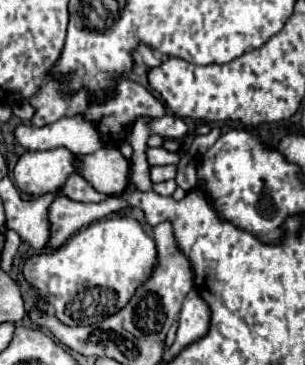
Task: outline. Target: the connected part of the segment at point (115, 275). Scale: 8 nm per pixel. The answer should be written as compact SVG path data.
M132 217L102 219L78 231L60 249L34 255L24 265L24 277L52 303L62 323L94 325L118 313L134 291L150 279L158 263L156 243Z

